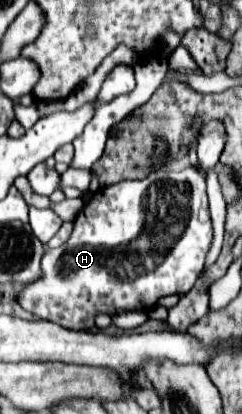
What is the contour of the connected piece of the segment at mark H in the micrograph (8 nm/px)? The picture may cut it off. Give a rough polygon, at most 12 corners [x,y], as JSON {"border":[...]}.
{"border":[[198,165],[102,187],[18,303],[68,329],[190,291],[212,239]]}

